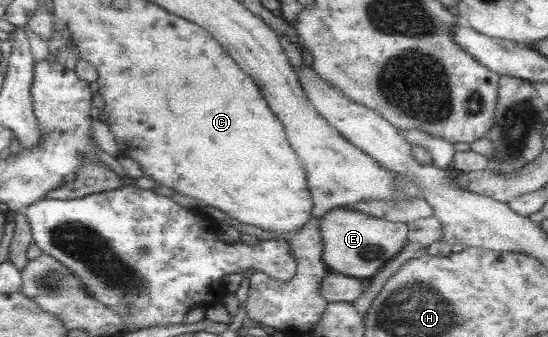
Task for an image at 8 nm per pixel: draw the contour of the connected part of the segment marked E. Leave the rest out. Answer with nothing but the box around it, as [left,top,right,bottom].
[318,207,407,279]

